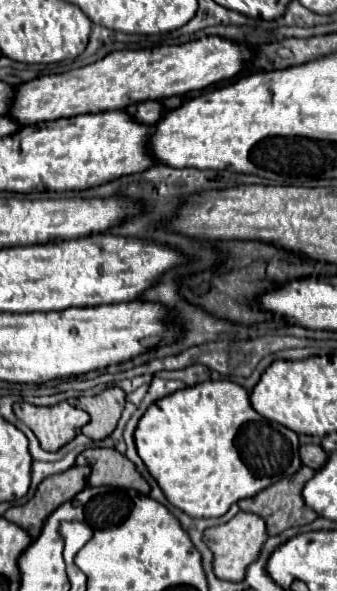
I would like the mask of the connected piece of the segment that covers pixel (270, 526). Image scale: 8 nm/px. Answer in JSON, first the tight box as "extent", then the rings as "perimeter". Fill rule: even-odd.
{"extent":[239,466,317,536],"perimeter":[[[303,466],[297,474],[293,474],[291,478],[285,478],[285,480],[279,480],[277,484],[265,488],[263,492],[259,492],[257,496],[253,498],[247,498],[247,500],[239,500],[239,508],[245,510],[245,512],[253,512],[257,516],[261,516],[267,524],[267,532],[269,536],[277,536],[281,532],[285,532],[287,528],[293,528],[293,526],[303,526],[303,524],[309,524],[317,518],[317,514],[303,502],[303,496],[301,496],[301,490],[305,486],[307,480],[311,480],[315,476],[315,470]]]}

